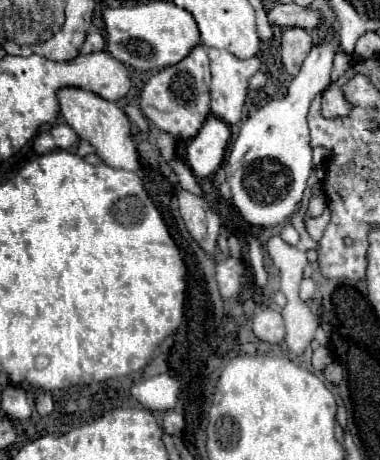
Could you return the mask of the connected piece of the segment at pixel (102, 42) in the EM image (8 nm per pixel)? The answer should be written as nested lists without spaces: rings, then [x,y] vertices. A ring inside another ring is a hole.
[[[90,33],[86,37],[86,43],[82,47],[80,53],[94,53],[97,51],[104,51],[106,49],[106,39],[100,33]]]

